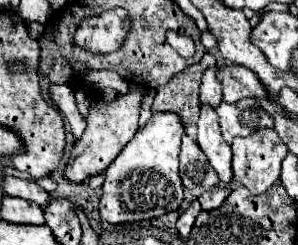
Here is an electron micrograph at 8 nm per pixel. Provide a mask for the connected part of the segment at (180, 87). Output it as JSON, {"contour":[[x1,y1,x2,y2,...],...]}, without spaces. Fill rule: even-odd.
{"contour":[[205,53,203,59,195,65,189,65,177,73,167,85,157,89,153,111,171,111,177,113,183,121,185,133,195,141,197,139,197,121,199,121,199,83,207,67,215,65,215,57]]}

